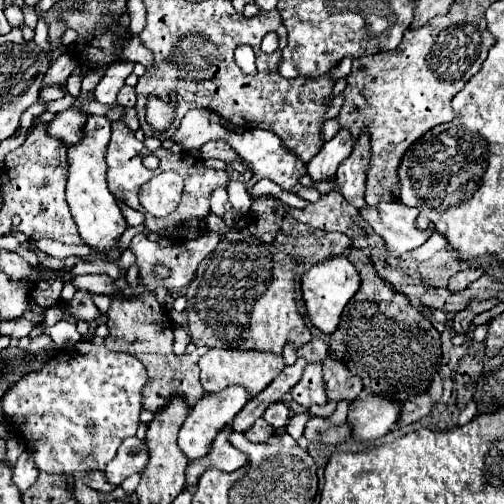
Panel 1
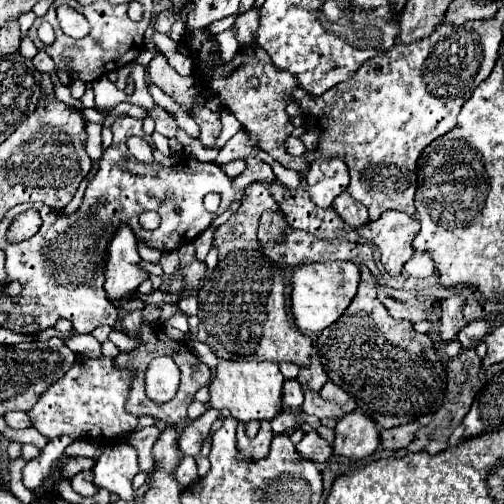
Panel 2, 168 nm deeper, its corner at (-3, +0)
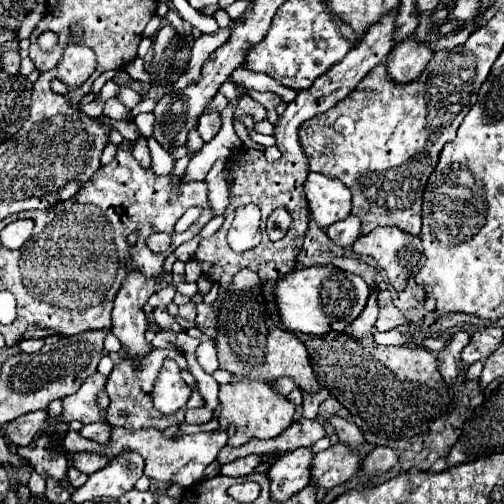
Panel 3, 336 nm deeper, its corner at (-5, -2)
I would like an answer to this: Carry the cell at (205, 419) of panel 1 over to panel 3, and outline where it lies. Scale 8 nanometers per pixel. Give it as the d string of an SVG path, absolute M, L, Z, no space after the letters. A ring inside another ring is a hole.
M122 427L112 428L112 437L108 445L100 445L94 441L83 438L79 432L69 430L66 437L61 440L62 450L66 453L75 454L76 451L88 451L101 455L120 455L122 449L132 449L140 453L146 459L146 475L162 481L164 485L180 485L184 489L190 489L194 483L202 479L204 469L216 459L218 451L226 445L228 435L222 431L212 431L212 433L196 433L196 435L182 435L180 439L172 437L166 439L162 433L156 429L144 429L144 431L124 431Z

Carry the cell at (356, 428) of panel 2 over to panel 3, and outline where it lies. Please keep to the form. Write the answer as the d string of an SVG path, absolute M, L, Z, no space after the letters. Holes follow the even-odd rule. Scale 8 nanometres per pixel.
M336 443L312 457L310 485L314 485L318 491L328 493L336 485L348 481L358 471L360 471L360 457L356 453L350 453L346 445Z

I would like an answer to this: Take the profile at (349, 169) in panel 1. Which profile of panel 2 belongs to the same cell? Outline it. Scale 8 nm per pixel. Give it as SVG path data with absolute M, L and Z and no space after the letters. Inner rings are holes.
M344 191L344 193L340 193L336 199L334 199L334 205L332 205L336 211L338 211L338 215L344 219L344 221L348 221L348 225L352 225L352 227L360 227L360 225L364 225L366 221L368 221L368 209L362 205L362 203L358 203L356 199L352 199L352 195L348 193L348 191Z

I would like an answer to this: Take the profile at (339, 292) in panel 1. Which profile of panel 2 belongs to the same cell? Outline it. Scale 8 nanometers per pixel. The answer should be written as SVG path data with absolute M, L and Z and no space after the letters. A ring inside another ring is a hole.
M350 261L300 265L292 277L292 313L300 331L320 333L330 327L350 305L352 297L356 295L358 281L360 269Z

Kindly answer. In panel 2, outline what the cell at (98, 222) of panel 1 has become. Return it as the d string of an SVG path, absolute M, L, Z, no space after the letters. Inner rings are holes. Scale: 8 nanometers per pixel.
M120 223L108 243L108 259L104 265L104 289L112 301L128 299L136 293L138 285L148 279L146 271L140 271L140 255L136 247L136 235L128 223Z

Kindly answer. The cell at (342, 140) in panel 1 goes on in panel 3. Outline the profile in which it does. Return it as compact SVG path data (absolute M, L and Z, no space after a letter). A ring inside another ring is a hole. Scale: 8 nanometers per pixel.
M310 173L304 191L312 219L322 229L346 219L352 211L352 193L342 185L342 181L326 179L322 173Z

